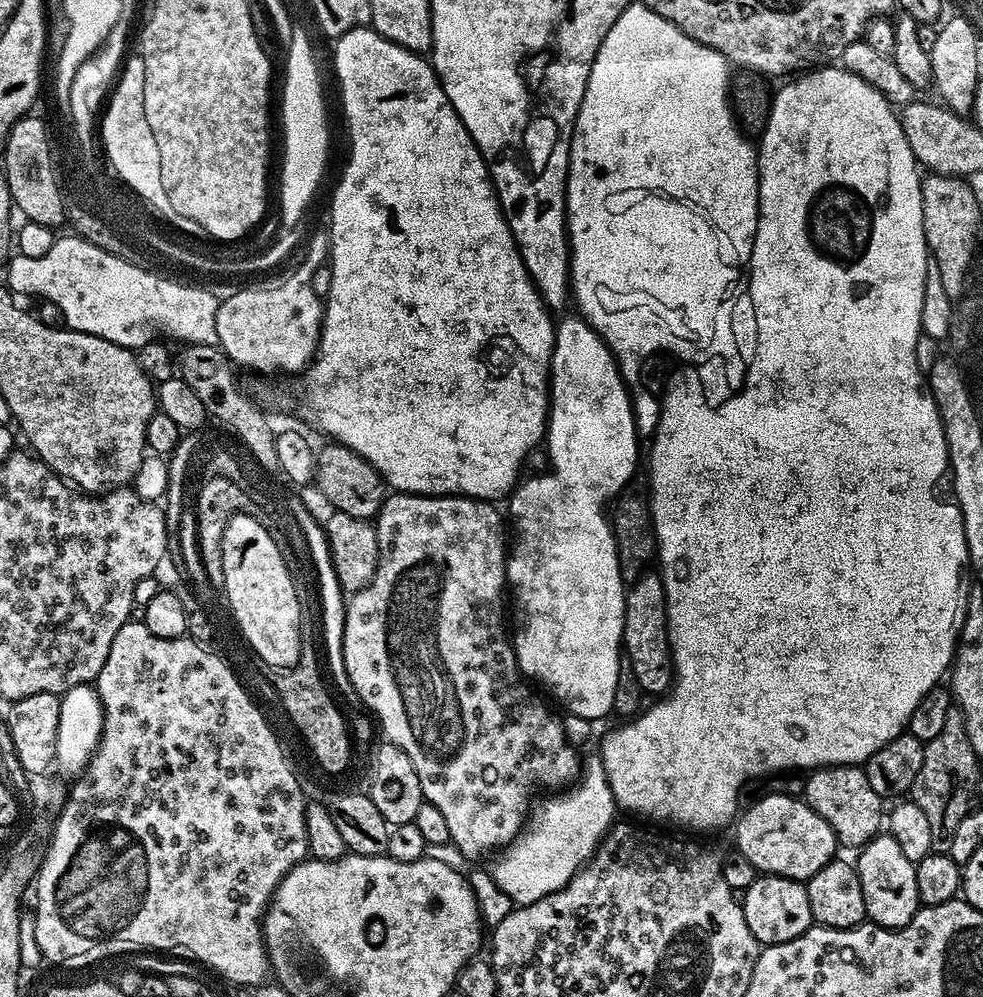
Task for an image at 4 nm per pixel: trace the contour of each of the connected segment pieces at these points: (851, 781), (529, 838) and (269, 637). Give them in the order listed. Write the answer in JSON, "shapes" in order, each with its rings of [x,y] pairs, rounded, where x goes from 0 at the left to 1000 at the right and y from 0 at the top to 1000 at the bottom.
{"shapes":[[[[847,766],[821,775],[816,801],[848,832],[851,848],[874,853],[896,834],[901,822],[900,803],[885,788],[878,769]]],[[[602,756],[599,762],[593,763],[588,781],[578,789],[582,788],[583,790],[578,790],[567,798],[555,799],[549,810],[542,809],[529,838],[506,858],[510,859],[506,861],[505,868],[498,871],[503,885],[521,902],[522,908],[542,907],[564,897],[569,891],[575,891],[587,875],[602,862],[615,836],[628,821],[627,801],[619,787],[616,772],[609,757]]],[[[242,514],[230,524],[230,532],[226,536],[226,594],[230,596],[228,598],[233,612],[245,636],[249,638],[251,649],[257,650],[262,660],[275,668],[295,670],[305,659],[303,587],[297,583],[298,571],[288,563],[289,554],[273,535],[271,526],[268,521],[250,514]]]]}

